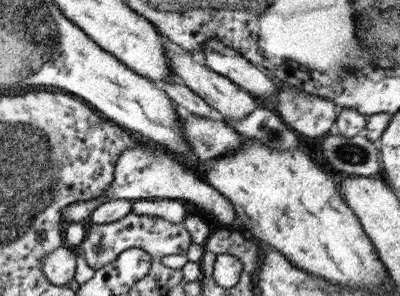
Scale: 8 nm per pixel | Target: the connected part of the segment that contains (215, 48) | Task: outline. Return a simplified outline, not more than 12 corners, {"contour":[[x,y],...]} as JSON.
{"contour":[[220,41],[200,51],[208,69],[253,97],[272,99],[270,75]]}

